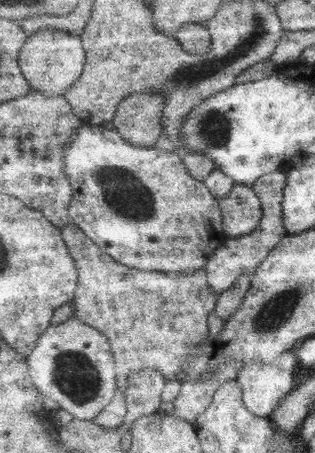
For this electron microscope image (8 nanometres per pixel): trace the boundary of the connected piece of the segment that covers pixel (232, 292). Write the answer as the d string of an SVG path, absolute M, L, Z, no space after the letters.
M70 224L62 230L62 237L68 253L74 259L78 271L78 288L75 292L75 316L84 324L92 326L104 334L111 344L111 351L116 367L117 390L126 395L128 374L140 372L142 368L155 368L166 376L167 381L176 380L178 372L188 366L190 359L202 350L202 344L208 340L208 315L212 312L223 321L228 320L238 306L242 304L251 285L248 274L242 274L236 282L220 294L214 292L206 280L206 269L200 267L193 273L148 272L130 268L114 259L113 256L99 250L80 227Z

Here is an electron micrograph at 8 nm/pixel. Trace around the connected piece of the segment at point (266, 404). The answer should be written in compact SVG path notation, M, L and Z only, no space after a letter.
M296 350L284 351L279 357L272 359L269 363L264 363L260 359L252 359L247 362L238 373L238 382L241 388L241 397L244 398L245 407L256 416L269 417L280 401L296 387L294 374L299 367Z

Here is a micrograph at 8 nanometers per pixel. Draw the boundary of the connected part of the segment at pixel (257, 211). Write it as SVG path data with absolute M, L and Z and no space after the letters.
M234 183L231 191L218 201L227 237L245 237L260 224L263 212L253 187Z

